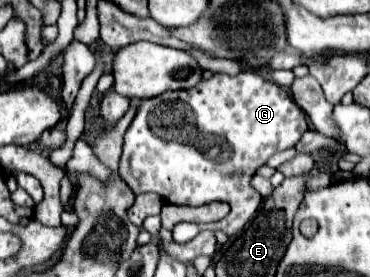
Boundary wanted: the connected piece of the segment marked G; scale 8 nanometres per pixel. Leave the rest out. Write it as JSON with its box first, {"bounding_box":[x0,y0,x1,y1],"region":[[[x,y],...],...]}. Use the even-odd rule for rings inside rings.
{"bounding_box":[120,70,306,242],"region":[[[252,70],[236,76],[214,74],[194,88],[142,100],[124,134],[120,176],[134,194],[154,192],[170,204],[202,206],[214,200],[230,204],[230,214],[220,222],[176,224],[172,230],[176,242],[188,242],[202,230],[222,230],[233,237],[262,204],[262,196],[250,184],[252,176],[272,154],[294,148],[306,130],[306,114],[286,90],[262,74]]]}

